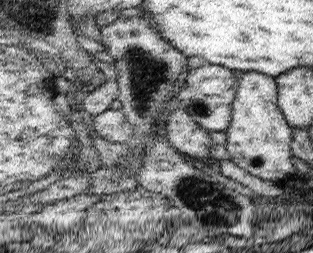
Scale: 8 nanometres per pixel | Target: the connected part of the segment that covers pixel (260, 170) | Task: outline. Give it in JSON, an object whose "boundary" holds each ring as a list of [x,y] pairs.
{"boundary":[[[238,70],[239,91],[234,101],[234,120],[228,129],[228,150],[235,164],[266,181],[275,183],[297,174],[292,148],[295,128],[280,105],[278,78],[263,72]]]}

